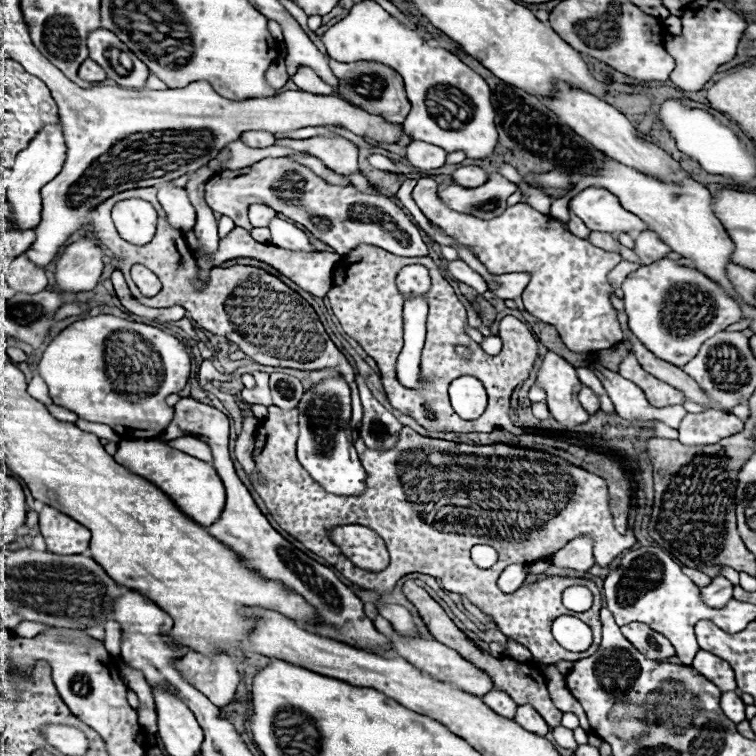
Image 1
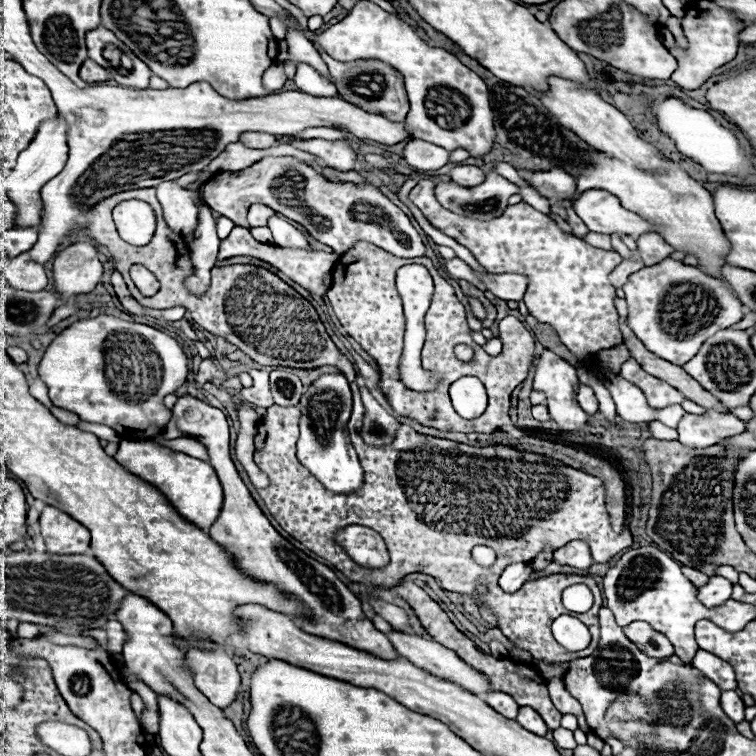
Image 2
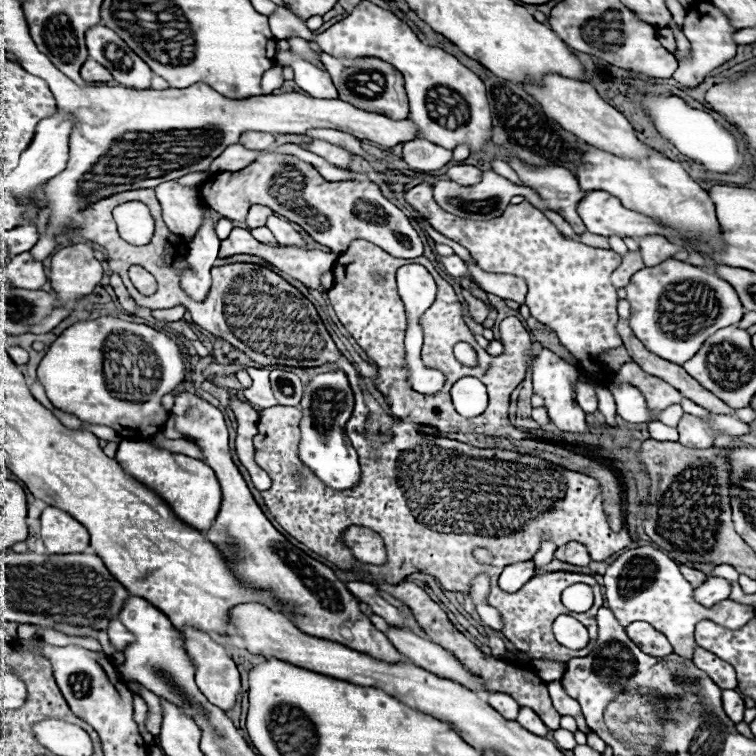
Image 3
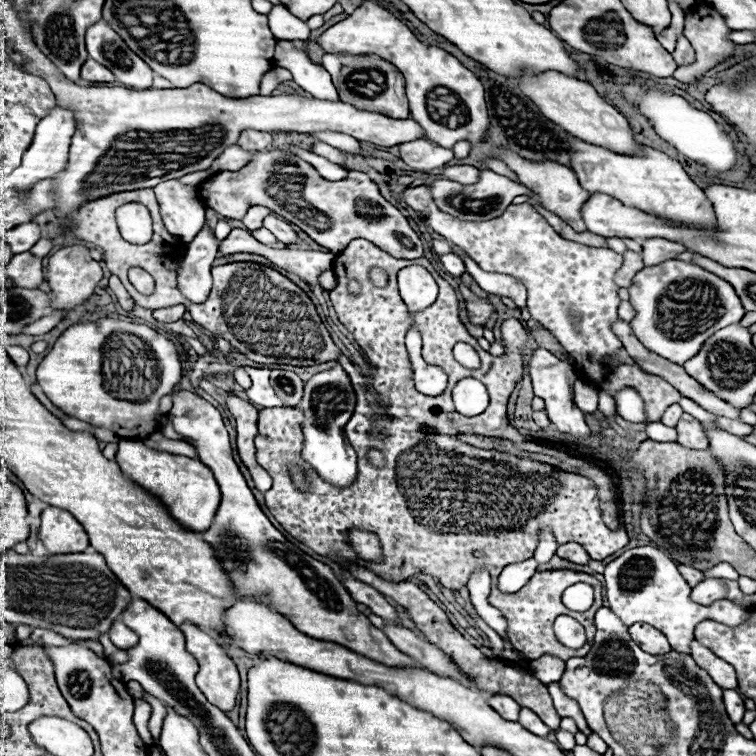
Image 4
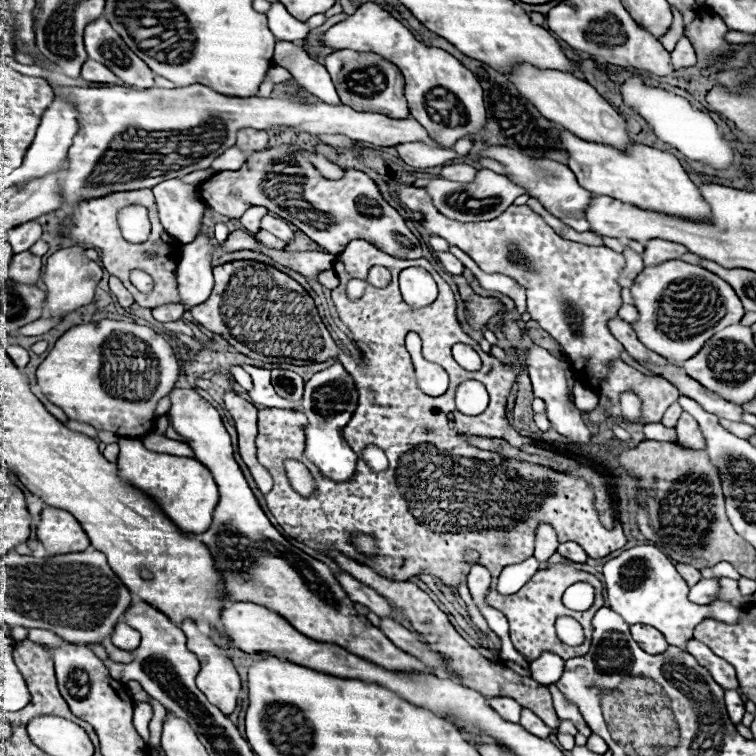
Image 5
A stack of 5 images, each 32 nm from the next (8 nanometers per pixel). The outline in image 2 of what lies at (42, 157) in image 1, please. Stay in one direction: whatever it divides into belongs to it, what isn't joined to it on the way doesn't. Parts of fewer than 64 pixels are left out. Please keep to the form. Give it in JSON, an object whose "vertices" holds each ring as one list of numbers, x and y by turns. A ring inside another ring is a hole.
{"vertices":[[58,116,56,120,48,120,44,122,34,140,30,142,30,146,20,152,16,166,10,174,10,198,16,206,16,224,18,228,28,228,28,226,36,226,40,222,40,212,42,212,42,200,40,200,40,188,52,180,52,176,60,174,60,170,64,168,68,158,68,146,66,146,66,124,64,118]]}

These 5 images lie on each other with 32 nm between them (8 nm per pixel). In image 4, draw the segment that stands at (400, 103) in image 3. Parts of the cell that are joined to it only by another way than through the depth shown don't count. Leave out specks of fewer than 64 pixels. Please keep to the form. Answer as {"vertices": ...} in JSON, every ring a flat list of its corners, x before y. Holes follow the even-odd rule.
{"vertices":[[324,54,322,66,330,72,332,82,340,94,340,100,352,104,354,108,378,112,396,120,408,118,408,100,404,94,404,78,396,66,380,60,378,56,334,56]]}

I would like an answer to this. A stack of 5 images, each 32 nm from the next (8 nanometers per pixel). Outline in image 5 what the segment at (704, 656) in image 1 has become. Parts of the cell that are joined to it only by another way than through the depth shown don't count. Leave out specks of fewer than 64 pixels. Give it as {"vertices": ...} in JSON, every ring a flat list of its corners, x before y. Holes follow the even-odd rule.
{"vertices":[[690,640,688,642,688,652,698,660,700,666,704,666,712,678,726,690,726,688,738,688,738,680,736,680,736,672,732,668,732,664,728,664,726,660,720,660,716,654,710,652,708,646,700,644,698,640]]}

